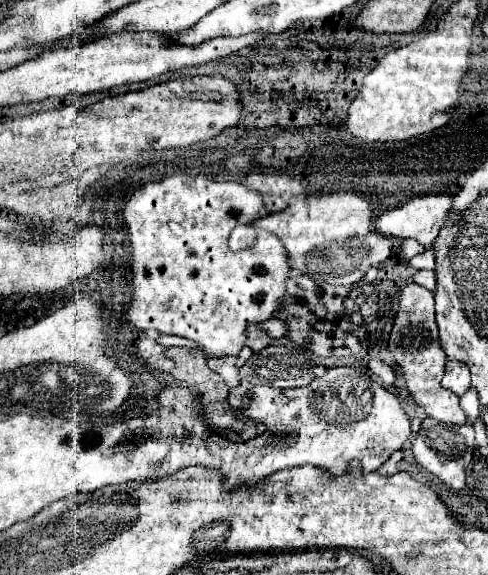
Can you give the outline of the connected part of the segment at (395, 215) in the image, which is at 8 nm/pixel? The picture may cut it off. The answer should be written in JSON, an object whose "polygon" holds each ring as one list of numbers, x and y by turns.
{"polygon":[[423,195,423,197,413,197,411,201,403,203,401,207,395,207,395,209,389,209,385,211,383,215,377,217,377,231,383,233,383,235,389,235,393,239,407,239,407,237,413,237,417,239,421,245,433,245,437,233,441,227,445,225,453,225,453,223,459,223,461,217,466,215,469,206,462,211,455,211,453,209,453,195]]}

